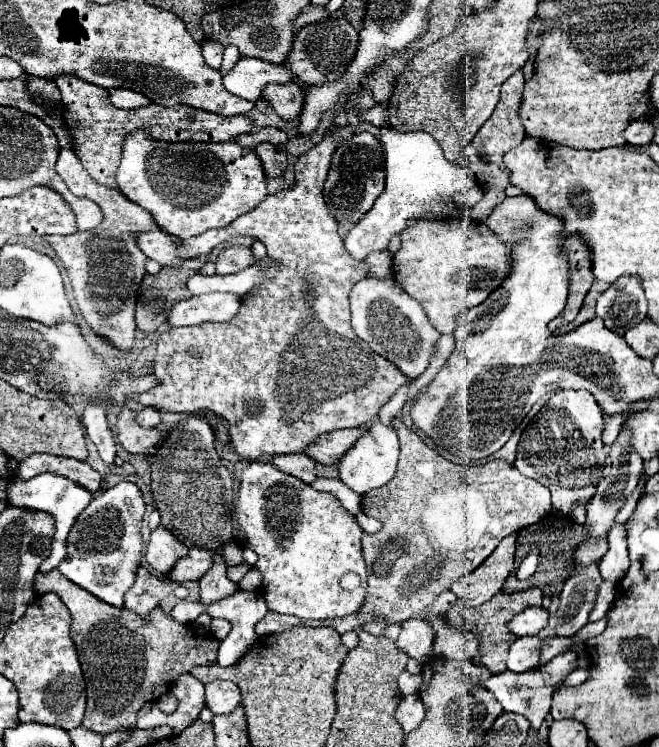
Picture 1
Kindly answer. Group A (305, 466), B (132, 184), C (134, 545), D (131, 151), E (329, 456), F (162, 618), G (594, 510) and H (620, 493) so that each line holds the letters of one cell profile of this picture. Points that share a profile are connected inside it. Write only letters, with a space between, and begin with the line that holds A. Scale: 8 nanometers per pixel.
A
B D
C
E
F
G H

